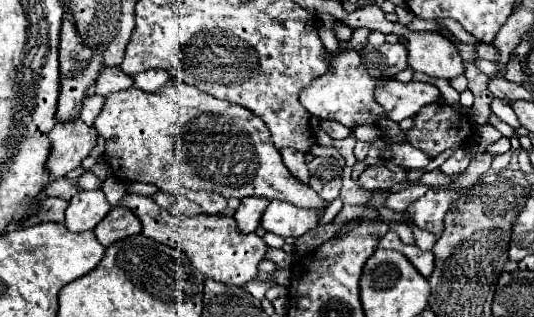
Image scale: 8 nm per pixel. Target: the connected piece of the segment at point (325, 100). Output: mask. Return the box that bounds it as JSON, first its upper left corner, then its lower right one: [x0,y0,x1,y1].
[299,51,383,127]

